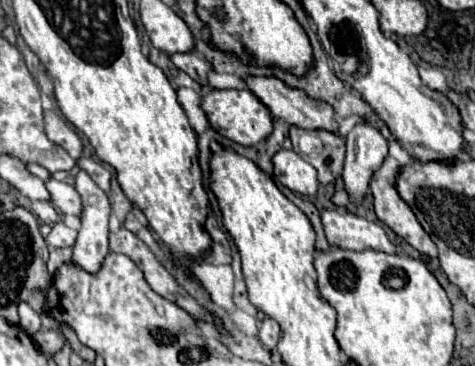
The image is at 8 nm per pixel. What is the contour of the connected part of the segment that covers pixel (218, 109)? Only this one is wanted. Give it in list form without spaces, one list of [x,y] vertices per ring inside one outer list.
[[[246,88],[242,90],[210,90],[208,94],[202,96],[200,108],[204,110],[210,126],[222,134],[224,138],[242,144],[242,146],[252,146],[262,142],[270,132],[272,132],[272,116],[268,108]]]

